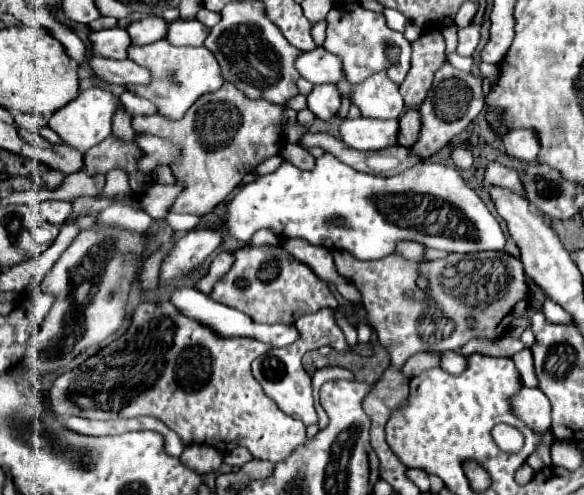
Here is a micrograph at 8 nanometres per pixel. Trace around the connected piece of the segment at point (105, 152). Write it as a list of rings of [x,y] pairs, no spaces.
[[[111,134],[111,138],[105,138],[99,146],[93,146],[85,154],[85,172],[95,176],[107,174],[113,168],[121,168],[127,172],[131,188],[143,188],[151,180],[151,174],[145,174],[137,168],[137,162],[143,156],[145,154],[135,144],[125,144]]]

